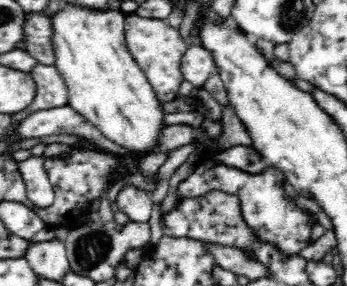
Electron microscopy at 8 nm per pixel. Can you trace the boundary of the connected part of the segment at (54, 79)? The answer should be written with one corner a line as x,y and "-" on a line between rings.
40,64
31,73
37,83
37,95
35,95
35,101
27,109
24,109
22,115
28,115
35,110
56,108
69,104
67,85
55,66

